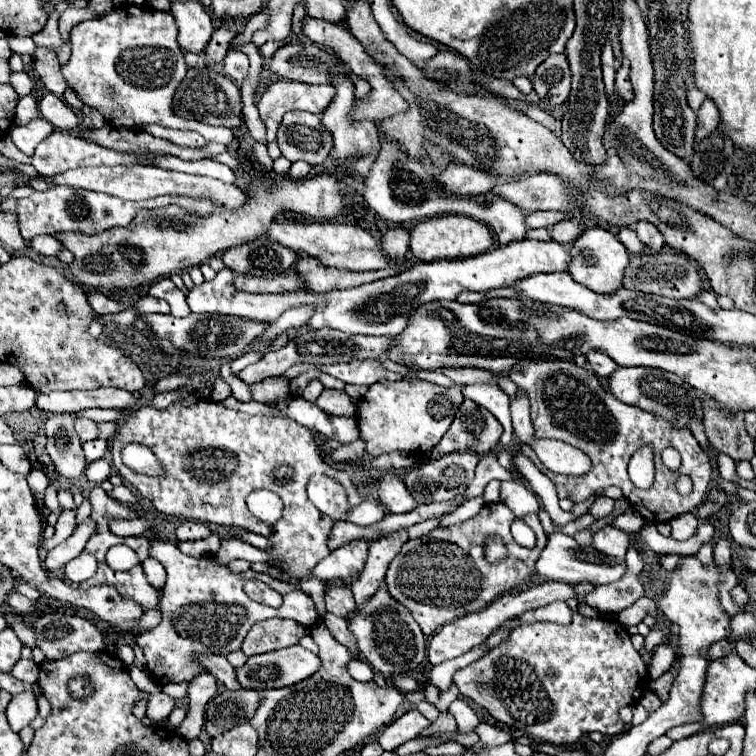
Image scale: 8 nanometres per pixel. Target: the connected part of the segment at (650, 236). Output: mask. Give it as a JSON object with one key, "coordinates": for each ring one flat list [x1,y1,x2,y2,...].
{"coordinates":[[637,223,635,225,635,233,639,235,641,243,645,243,649,249,661,251,661,247,663,247,663,235,657,231,657,227,653,227,651,223]]}

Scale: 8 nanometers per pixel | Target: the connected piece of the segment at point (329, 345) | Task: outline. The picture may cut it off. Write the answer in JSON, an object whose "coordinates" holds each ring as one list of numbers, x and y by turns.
{"coordinates":[[319,329,319,331,303,331,293,341,289,341,281,351,267,351,263,359,255,365,245,367,237,373,243,383,257,383,267,377,283,375,295,363,315,363,315,365,333,365,341,361,353,359,367,359,367,357,383,357,383,353,391,347,393,337,365,337,365,335,351,335,337,329]]}

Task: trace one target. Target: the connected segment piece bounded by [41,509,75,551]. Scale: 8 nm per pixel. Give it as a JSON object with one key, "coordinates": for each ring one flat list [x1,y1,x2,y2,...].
{"coordinates":[[63,509,59,519,57,519,57,525,55,525,55,535,49,539,49,541,43,541,43,549,53,549,55,545,59,545,61,541,65,541,75,529,75,511,69,511,69,509]]}

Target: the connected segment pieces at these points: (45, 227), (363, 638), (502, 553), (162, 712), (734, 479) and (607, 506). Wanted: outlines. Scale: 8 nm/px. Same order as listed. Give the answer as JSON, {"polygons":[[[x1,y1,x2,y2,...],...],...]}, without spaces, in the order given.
{"polygons":[[[51,187,47,191,35,191,27,199,17,201,17,215,19,215,19,229,21,237,25,241,33,239,35,235,55,235,59,231,79,231,87,235,101,233,111,227,125,227,131,223,135,213,139,209,155,209,161,205,179,205,187,211,193,211,197,215,209,215,213,211,213,203,209,199,191,199,191,197,155,197,149,201,121,201,117,197,109,197,105,193,93,193,77,187]],[[385,583,367,601,367,605,363,605,357,617,349,621,349,629,357,637,359,655,383,675,411,673,425,661,425,635,421,627,417,625,413,615,401,603,397,603,389,595,389,591,385,591]],[[497,535,485,537,483,545,485,545,485,559,489,563,501,563,507,557,507,547,501,537,497,537]],[[157,693,151,695,149,705,147,705,147,717,153,721,165,721,169,717,169,713,175,707,175,699,165,695,165,693]],[[719,453,719,455,717,455,717,469,719,469,719,473,721,473,721,477,723,477,725,481,731,481,731,483,737,483,737,485,741,485,741,487,745,487,745,489,753,489,753,491,755,491,753,481,741,479,741,477,737,475,737,463,735,463,731,457,727,457,725,453]],[[599,497,591,507,589,507,589,513,595,517,595,519,603,519,607,517,611,511,613,511,613,499,609,497]]]}

